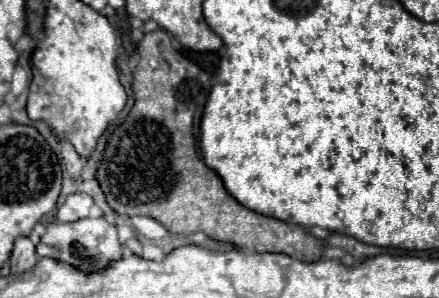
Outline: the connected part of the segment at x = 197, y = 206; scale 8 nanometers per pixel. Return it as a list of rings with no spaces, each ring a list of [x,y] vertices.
[[[161,29],[145,33],[143,39],[137,43],[137,51],[141,59],[133,71],[135,105],[131,107],[123,123],[119,123],[117,129],[109,135],[107,147],[103,151],[103,159],[95,175],[111,209],[127,217],[133,217],[133,215],[153,217],[159,223],[163,223],[169,233],[175,233],[175,235],[191,235],[201,231],[211,239],[233,243],[243,251],[285,253],[299,261],[307,261],[307,263],[317,261],[321,257],[323,241],[307,235],[307,231],[301,225],[289,225],[285,221],[265,217],[243,207],[225,191],[219,175],[209,167],[205,167],[203,159],[197,157],[199,149],[193,139],[193,117],[195,117],[195,111],[203,111],[205,107],[205,101],[211,89],[209,75],[203,69],[199,69],[195,63],[179,55],[171,47],[169,35]]]

